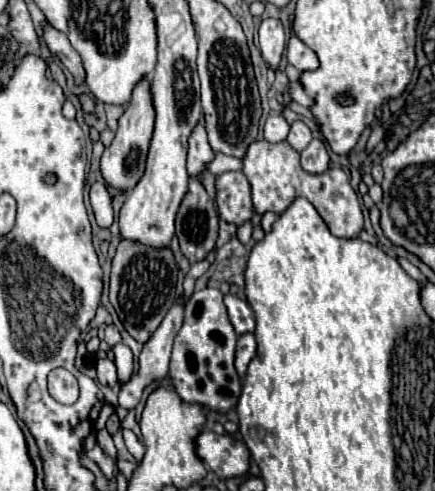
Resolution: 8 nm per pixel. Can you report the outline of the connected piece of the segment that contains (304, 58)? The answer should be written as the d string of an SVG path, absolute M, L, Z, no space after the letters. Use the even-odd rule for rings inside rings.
M292 37L292 39L288 41L288 51L286 51L286 55L288 55L288 63L294 65L300 73L304 73L304 71L314 71L314 69L318 69L318 65L320 65L316 53L314 53L310 47L306 47L302 41L298 41L298 37Z

